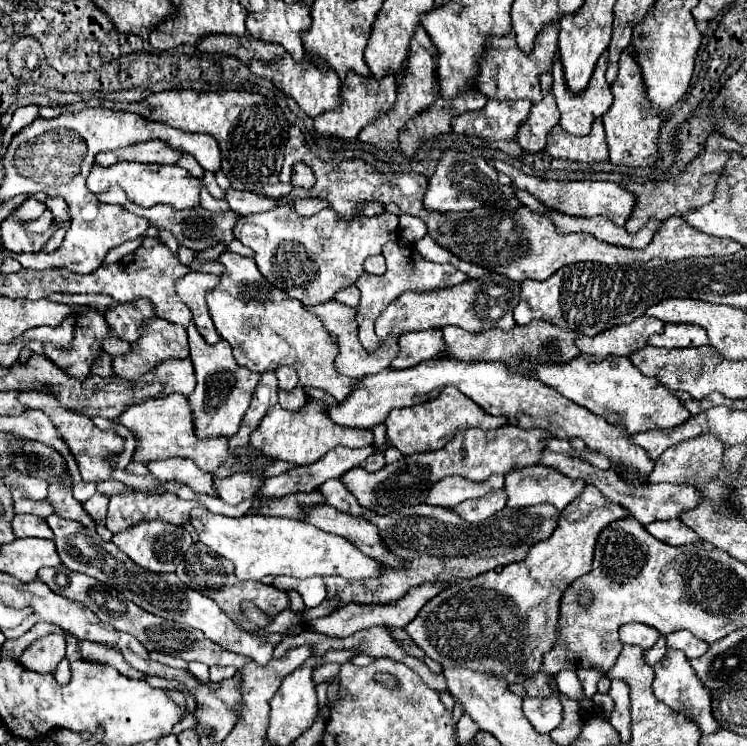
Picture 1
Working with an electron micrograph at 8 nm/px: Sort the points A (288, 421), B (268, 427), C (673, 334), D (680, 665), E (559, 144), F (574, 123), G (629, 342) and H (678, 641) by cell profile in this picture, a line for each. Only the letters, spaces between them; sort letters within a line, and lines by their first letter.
A B
C
D
E
F
G
H

